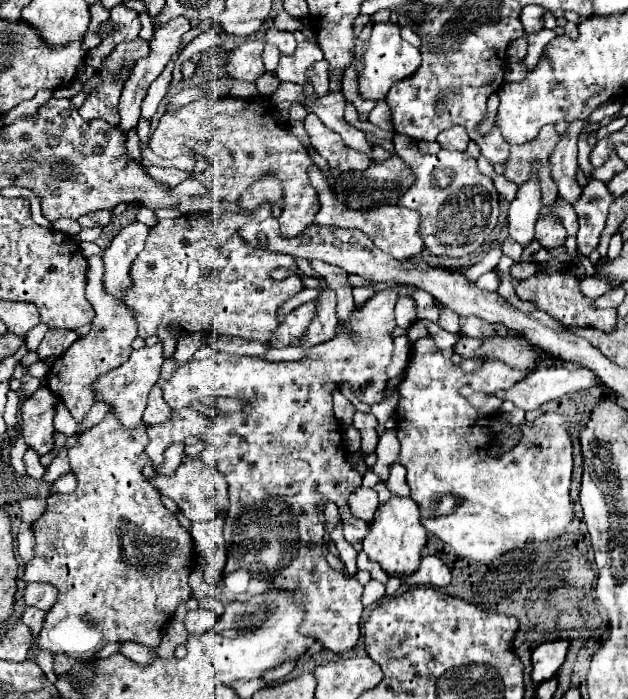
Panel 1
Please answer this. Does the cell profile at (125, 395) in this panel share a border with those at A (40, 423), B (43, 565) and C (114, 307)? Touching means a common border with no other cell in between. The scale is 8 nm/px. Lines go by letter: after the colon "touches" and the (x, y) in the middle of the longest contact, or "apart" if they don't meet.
A: apart
B: touches (120, 423)
C: touches (104, 373)

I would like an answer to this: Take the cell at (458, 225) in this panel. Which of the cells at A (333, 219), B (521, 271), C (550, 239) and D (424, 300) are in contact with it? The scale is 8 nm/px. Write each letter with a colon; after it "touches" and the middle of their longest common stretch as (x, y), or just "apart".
A: touches (418, 225)
B: apart
C: apart
D: apart

